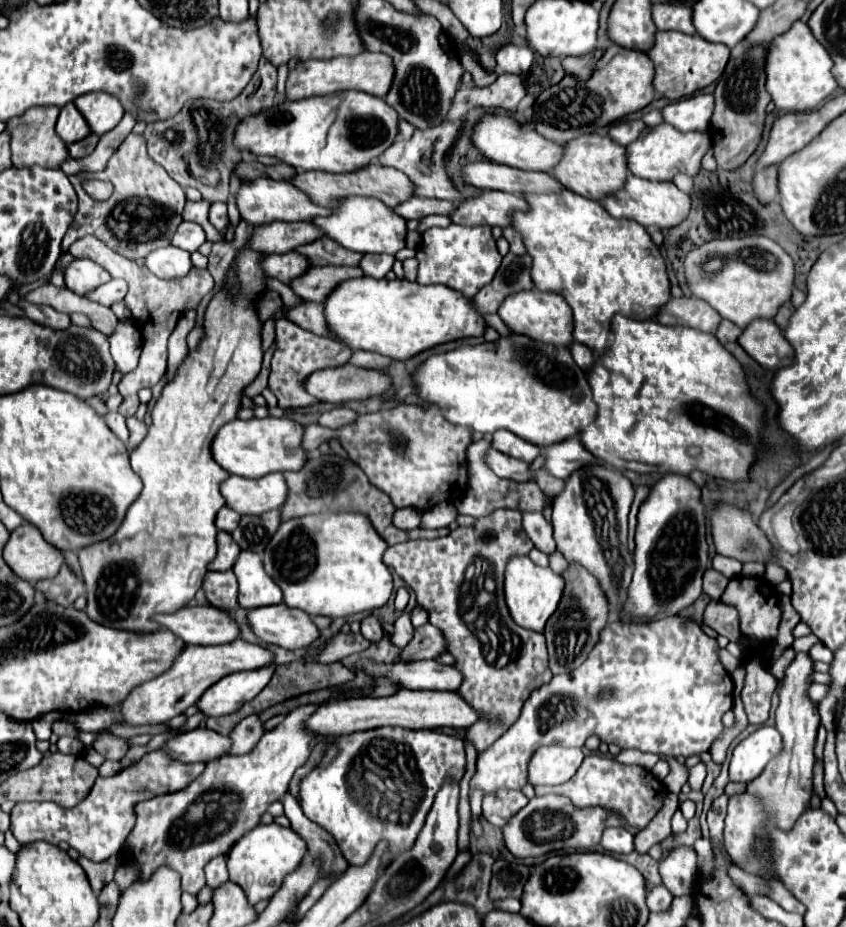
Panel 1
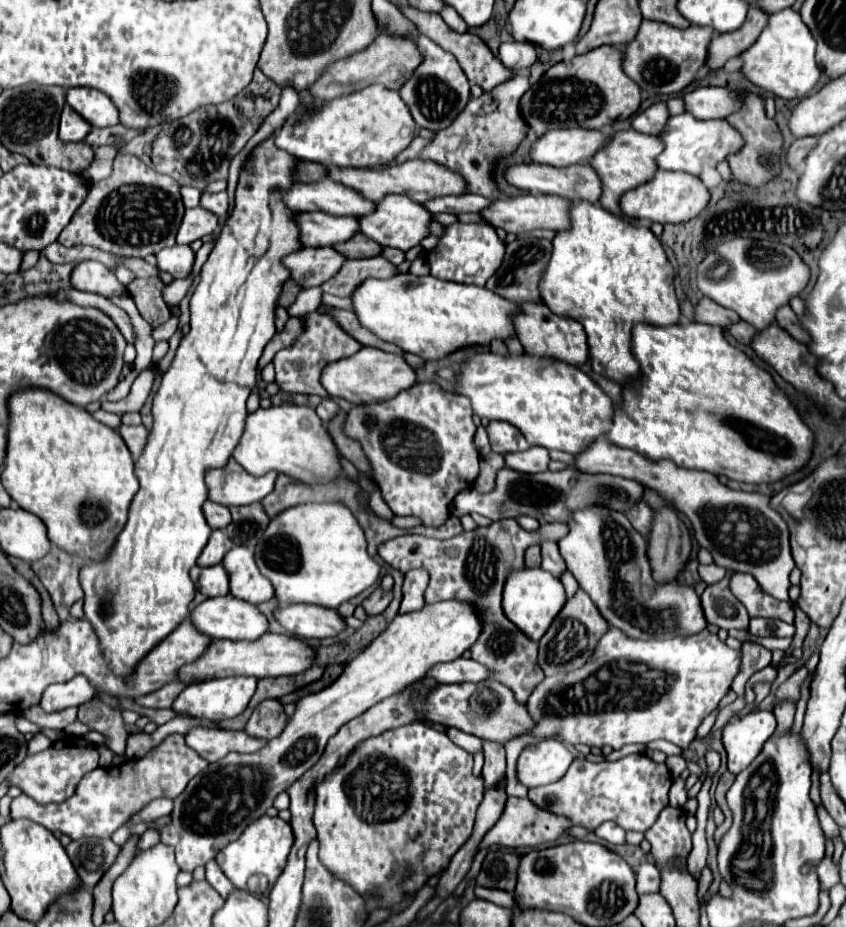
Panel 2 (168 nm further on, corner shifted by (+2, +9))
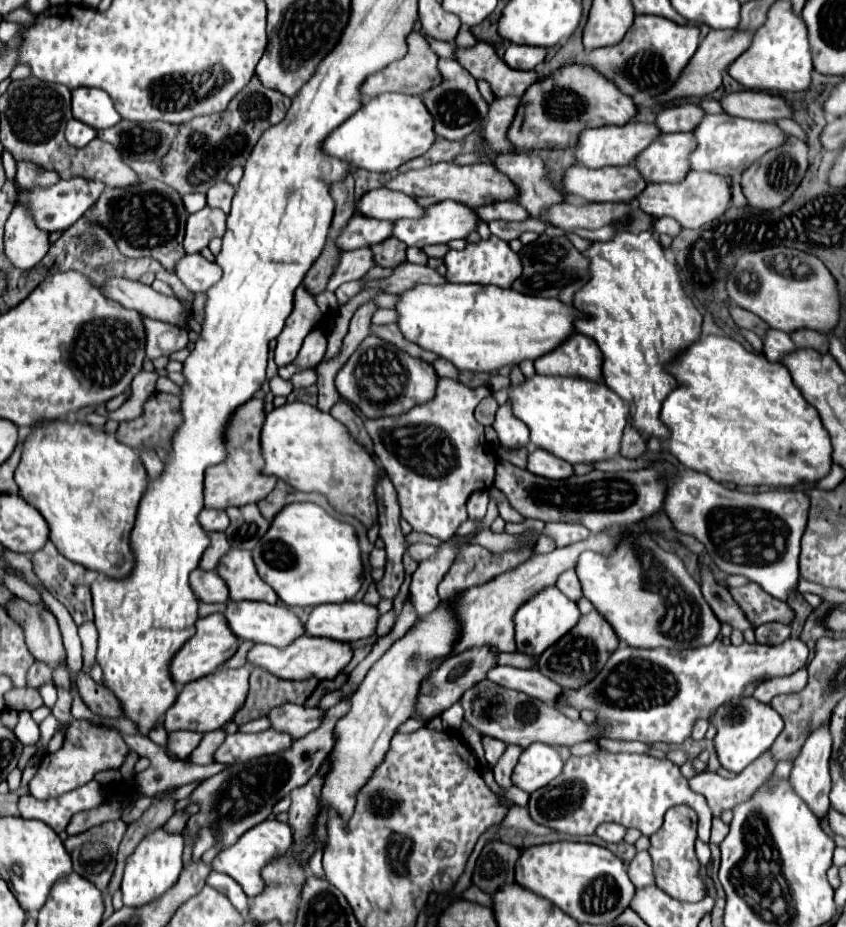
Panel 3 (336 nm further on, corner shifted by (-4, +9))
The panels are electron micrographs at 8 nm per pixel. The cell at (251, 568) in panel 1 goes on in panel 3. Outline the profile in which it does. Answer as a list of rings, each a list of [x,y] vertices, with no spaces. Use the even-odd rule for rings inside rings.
[[[229,550],[217,564],[219,576],[229,586],[231,600],[261,600],[275,604],[277,594],[257,576],[253,556],[249,550]]]

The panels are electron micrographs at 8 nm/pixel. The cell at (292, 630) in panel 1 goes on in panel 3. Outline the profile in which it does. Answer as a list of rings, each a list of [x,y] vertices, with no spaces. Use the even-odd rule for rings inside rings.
[[[363,602],[315,606],[305,624],[309,636],[323,636],[339,642],[363,640],[375,632],[379,612]]]

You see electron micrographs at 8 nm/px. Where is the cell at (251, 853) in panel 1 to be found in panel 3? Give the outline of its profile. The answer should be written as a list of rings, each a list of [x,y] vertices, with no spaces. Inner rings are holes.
[[[267,818],[265,822],[257,824],[257,826],[251,828],[249,832],[245,832],[245,834],[237,840],[237,844],[229,846],[227,850],[221,850],[221,852],[215,856],[211,868],[217,870],[217,872],[223,872],[223,874],[227,874],[227,876],[231,876],[237,884],[241,884],[241,888],[245,890],[245,894],[247,894],[249,898],[255,898],[255,896],[259,896],[259,894],[265,890],[265,882],[263,882],[263,878],[261,878],[261,870],[263,870],[273,858],[285,856],[285,850],[289,850],[291,844],[293,844],[293,832],[291,832],[289,824],[279,822],[279,820],[275,820],[275,818]]]

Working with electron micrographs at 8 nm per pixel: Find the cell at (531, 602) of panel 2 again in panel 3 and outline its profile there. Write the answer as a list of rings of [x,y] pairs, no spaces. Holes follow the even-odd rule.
[[[557,586],[543,588],[535,596],[531,596],[529,602],[523,602],[513,616],[517,650],[527,656],[543,654],[553,642],[557,642],[561,636],[565,636],[565,632],[569,632],[569,628],[573,628],[577,624],[579,616],[581,616],[581,612],[579,612],[577,604],[573,600],[569,600]]]

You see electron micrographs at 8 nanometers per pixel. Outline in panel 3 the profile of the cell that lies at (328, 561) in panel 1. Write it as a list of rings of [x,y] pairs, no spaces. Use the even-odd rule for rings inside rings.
[[[297,502],[285,506],[271,522],[271,528],[267,530],[265,538],[261,538],[257,548],[253,548],[253,560],[259,576],[277,592],[281,602],[287,606],[319,606],[329,602],[349,602],[355,598],[363,584],[363,560],[355,528],[343,520],[333,518],[313,502]]]

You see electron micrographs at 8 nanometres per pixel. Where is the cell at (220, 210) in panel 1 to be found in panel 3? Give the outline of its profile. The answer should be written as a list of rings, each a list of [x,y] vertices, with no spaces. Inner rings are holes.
[[[219,182],[219,184],[215,184],[213,188],[209,188],[209,192],[207,192],[207,206],[219,208],[219,210],[223,210],[223,212],[227,214],[229,208],[231,208],[231,198],[233,198],[233,194],[235,194],[235,190],[233,190],[231,184]]]

